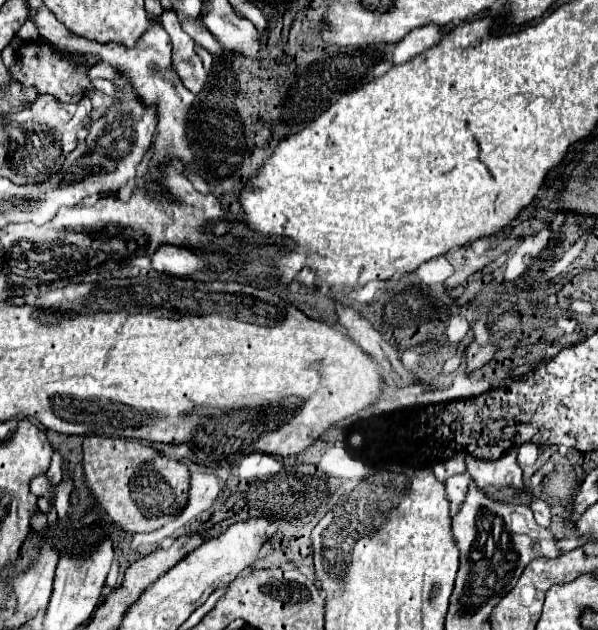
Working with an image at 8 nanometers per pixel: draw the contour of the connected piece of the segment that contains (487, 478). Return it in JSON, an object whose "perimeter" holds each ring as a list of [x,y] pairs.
{"perimeter":[[[508,450],[504,456],[500,456],[494,462],[478,460],[474,456],[466,458],[466,472],[474,480],[478,488],[516,488],[524,492],[522,482],[522,470],[516,462],[516,450]]]}

